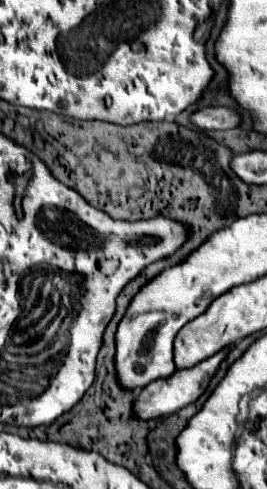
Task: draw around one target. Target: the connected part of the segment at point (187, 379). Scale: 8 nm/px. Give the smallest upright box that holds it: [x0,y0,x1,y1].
[134,348,228,420]

